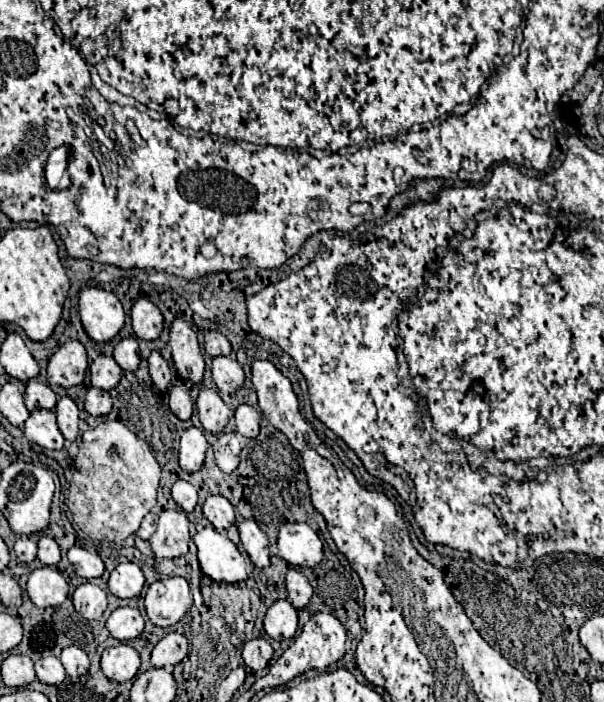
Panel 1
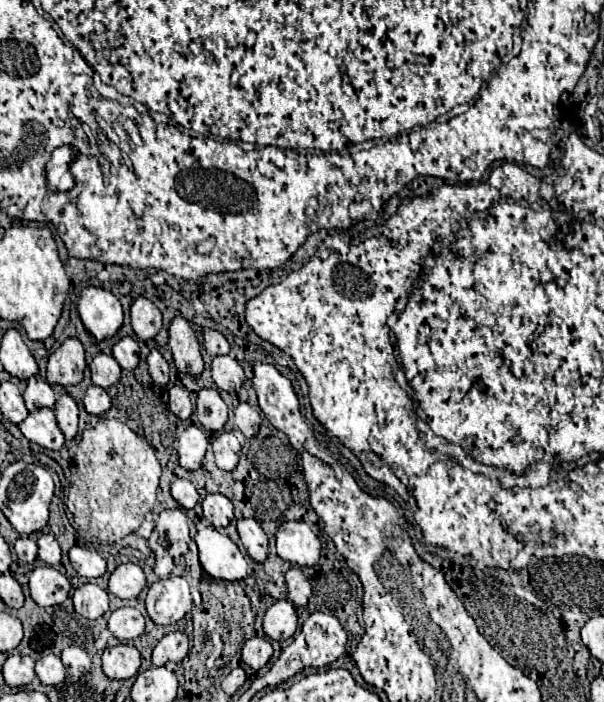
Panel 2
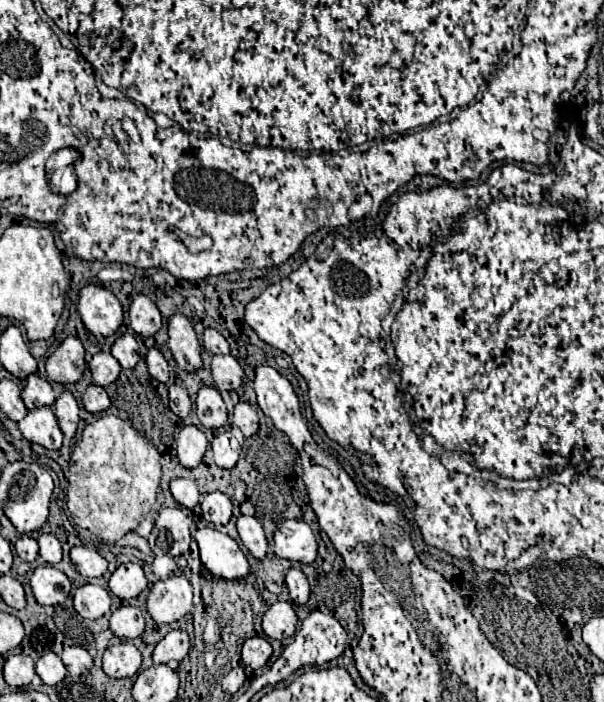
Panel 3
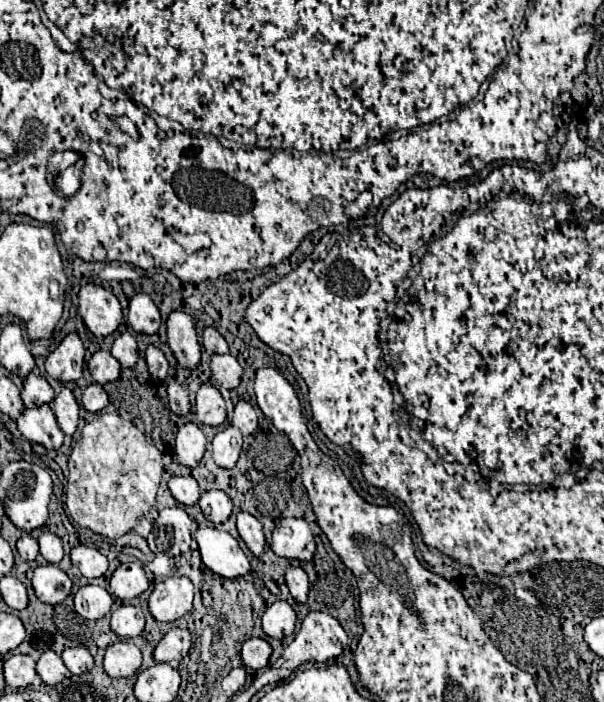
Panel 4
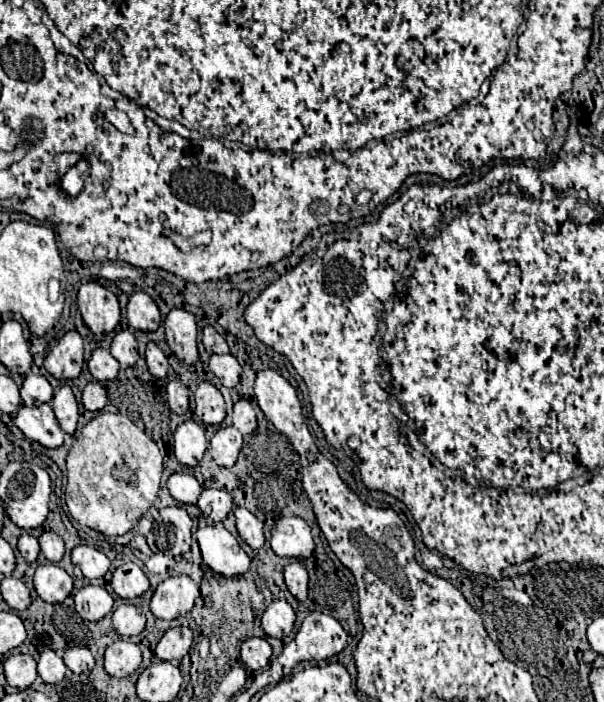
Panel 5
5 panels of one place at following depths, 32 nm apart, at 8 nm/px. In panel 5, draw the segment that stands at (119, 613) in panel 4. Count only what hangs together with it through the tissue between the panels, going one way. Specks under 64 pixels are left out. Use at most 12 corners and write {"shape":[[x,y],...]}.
{"shape":[[122,604],[112,624],[122,636],[136,636],[146,626],[140,606]]}

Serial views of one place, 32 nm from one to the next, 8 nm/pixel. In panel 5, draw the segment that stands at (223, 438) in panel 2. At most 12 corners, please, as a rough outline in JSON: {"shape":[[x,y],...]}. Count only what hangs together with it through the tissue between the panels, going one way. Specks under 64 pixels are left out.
{"shape":[[234,426],[220,428],[210,440],[218,466],[234,466],[242,434]]}

